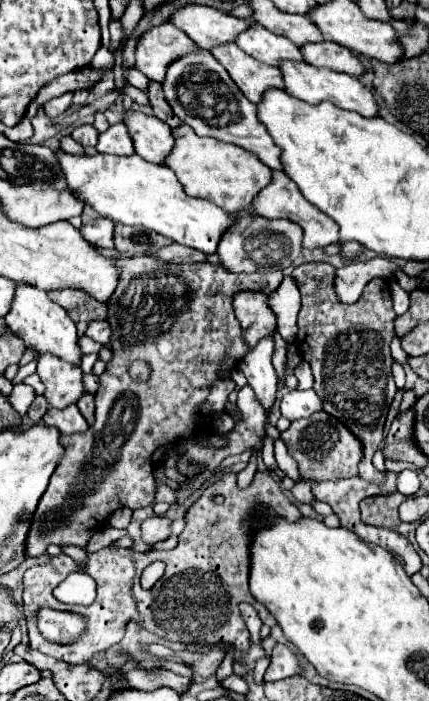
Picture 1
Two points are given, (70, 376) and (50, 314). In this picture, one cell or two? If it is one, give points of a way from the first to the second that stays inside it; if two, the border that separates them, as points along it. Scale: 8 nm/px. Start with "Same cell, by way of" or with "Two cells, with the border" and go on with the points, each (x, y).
Two cells, with the border (36, 355), (50, 352), (62, 358), (65, 362), (80, 365)

